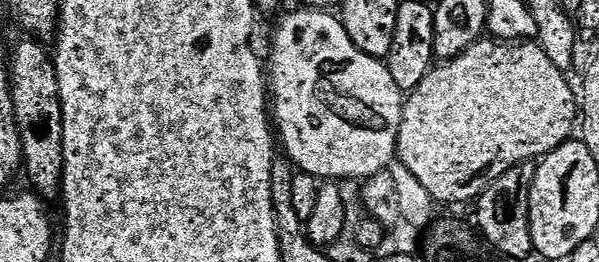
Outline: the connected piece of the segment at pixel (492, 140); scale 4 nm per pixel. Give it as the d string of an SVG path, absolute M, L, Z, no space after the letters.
M495 39L475 41L469 49L462 51L457 57L447 58L443 63L433 67L426 75L426 79L422 79L422 83L418 83L418 87L412 93L407 94L396 144L399 164L426 189L432 201L436 203L445 201L448 205L454 204L455 201L475 202L476 198L486 191L486 187L490 187L490 183L494 183L494 179L498 179L498 175L506 175L506 171L510 171L510 167L523 161L543 159L546 154L554 151L562 142L573 136L572 128L575 125L577 128L578 125L578 93L577 90L576 93L572 90L572 85L566 78L568 78L566 73L550 61L540 44L532 41L509 43Z

